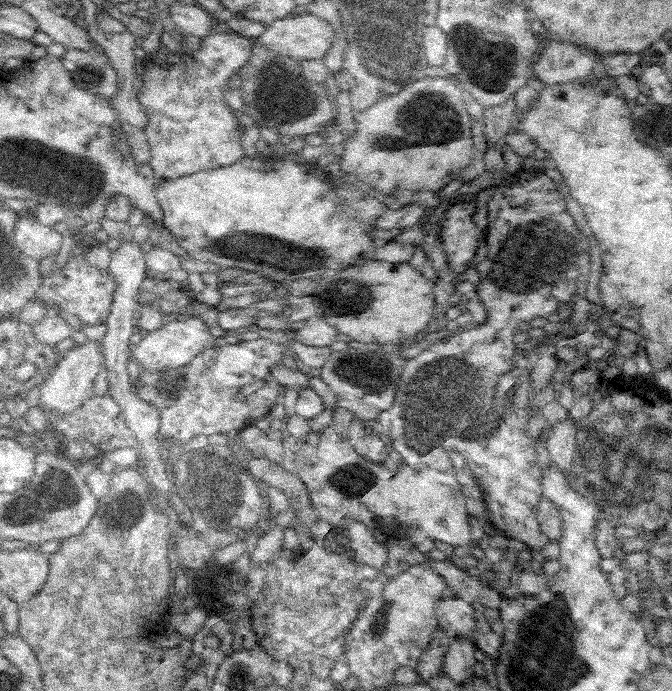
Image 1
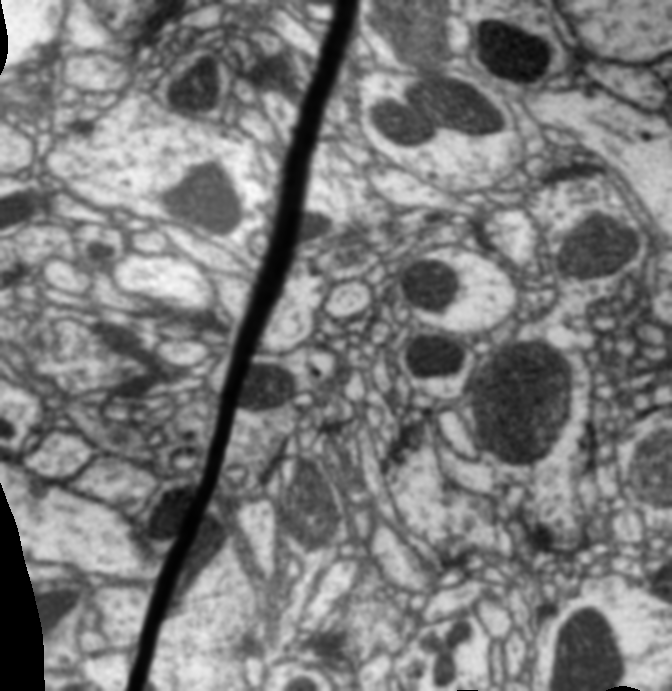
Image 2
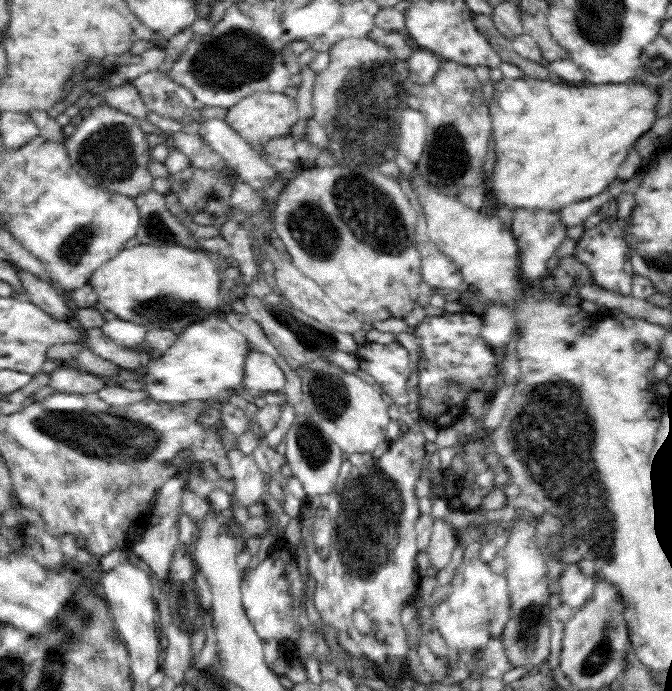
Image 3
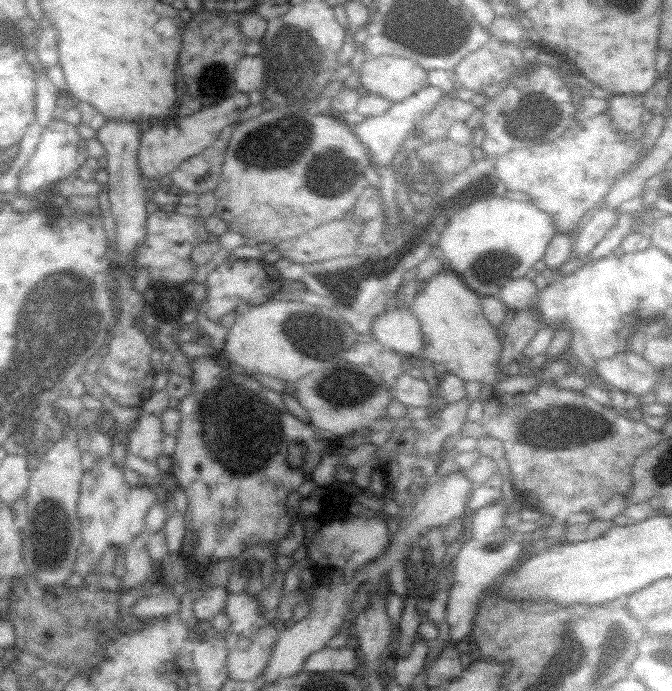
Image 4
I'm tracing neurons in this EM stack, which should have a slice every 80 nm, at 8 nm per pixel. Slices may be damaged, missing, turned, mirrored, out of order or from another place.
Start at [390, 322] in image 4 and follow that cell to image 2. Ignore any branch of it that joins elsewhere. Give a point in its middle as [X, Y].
[346, 299]

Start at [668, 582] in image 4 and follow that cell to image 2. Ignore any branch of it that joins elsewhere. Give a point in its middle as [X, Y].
[126, 612]

